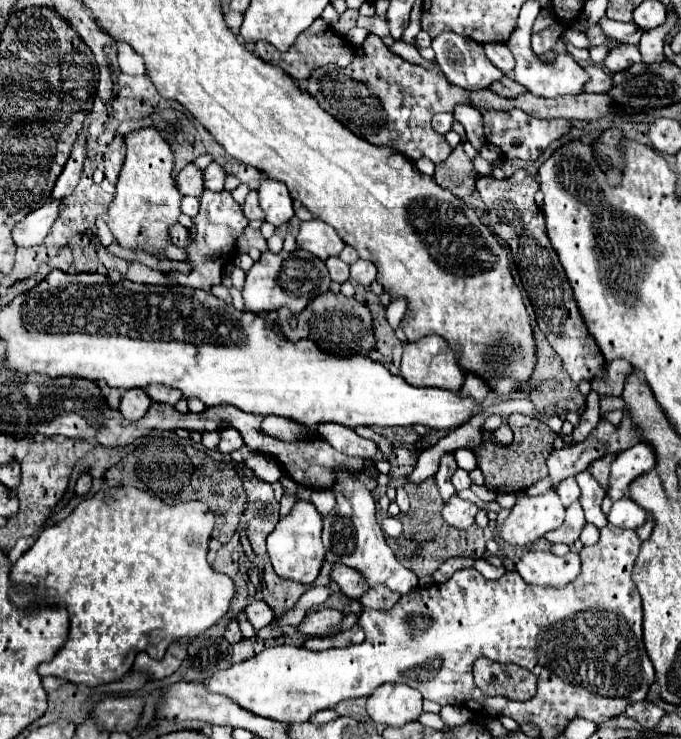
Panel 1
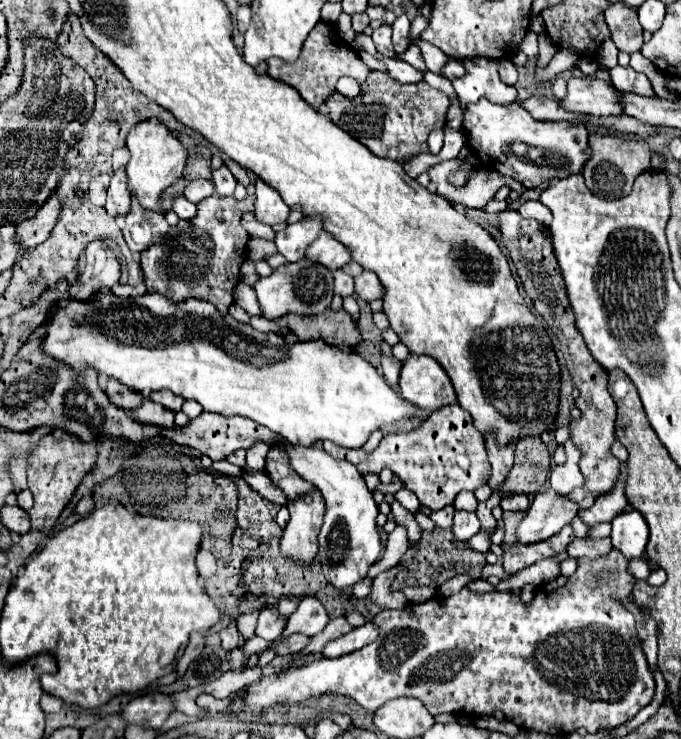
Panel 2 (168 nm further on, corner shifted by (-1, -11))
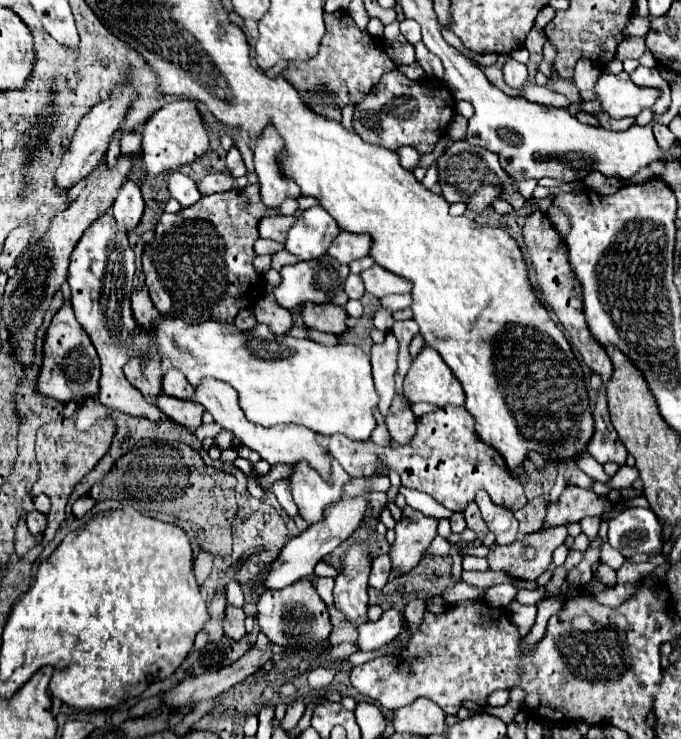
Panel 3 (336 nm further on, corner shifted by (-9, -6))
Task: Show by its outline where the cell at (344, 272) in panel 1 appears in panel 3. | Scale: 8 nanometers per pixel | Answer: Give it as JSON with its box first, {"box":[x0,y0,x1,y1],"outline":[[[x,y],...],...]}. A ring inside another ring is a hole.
{"box":[344,275,364,299],"outline":[[[348,275],[346,283],[344,283],[344,291],[348,293],[350,299],[360,299],[364,295],[364,283],[360,279],[360,275]]]}

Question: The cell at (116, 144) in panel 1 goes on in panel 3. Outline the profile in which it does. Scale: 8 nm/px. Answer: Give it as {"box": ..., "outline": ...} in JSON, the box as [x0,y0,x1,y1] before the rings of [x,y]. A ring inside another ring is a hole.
{"box":[112,179,144,231],"outline":[[[132,179],[124,181],[124,185],[120,187],[120,191],[116,195],[112,209],[114,209],[114,219],[124,229],[130,231],[138,225],[142,211],[144,211],[144,199],[142,199],[140,187]]]}

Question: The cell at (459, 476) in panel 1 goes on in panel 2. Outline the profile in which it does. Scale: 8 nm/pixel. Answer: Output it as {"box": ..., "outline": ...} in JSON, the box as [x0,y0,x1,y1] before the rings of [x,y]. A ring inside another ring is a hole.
{"box":[454,490,478,512],"outline":[[[468,490],[460,492],[460,494],[456,496],[454,508],[456,508],[456,510],[468,510],[468,512],[476,512],[476,508],[478,508],[478,500],[476,500],[474,492],[468,492]]]}

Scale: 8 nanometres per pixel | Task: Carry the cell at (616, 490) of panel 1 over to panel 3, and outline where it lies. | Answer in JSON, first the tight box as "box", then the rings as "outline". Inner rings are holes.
{"box":[580,517,600,539],"outline":[[[584,517],[580,521],[580,527],[590,539],[594,539],[598,535],[598,529],[600,529],[600,517]]]}

